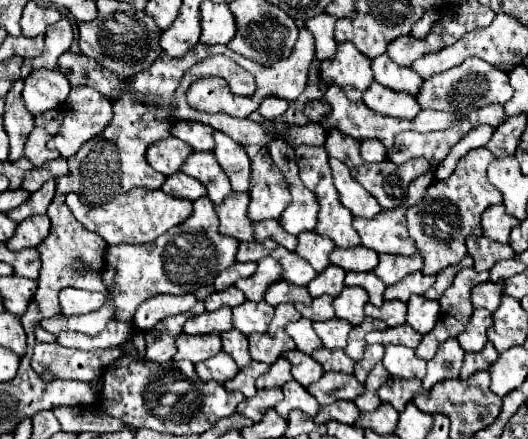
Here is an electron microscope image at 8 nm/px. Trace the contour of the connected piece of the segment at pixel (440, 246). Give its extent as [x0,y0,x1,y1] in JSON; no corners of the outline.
[408,148,502,274]

